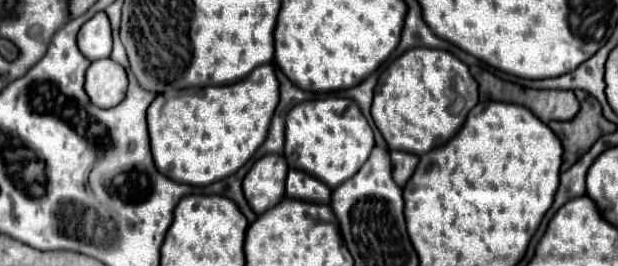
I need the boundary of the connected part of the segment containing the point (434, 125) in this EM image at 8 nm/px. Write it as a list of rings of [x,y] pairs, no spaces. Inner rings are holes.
[[[414,47],[394,59],[378,77],[372,119],[382,133],[388,149],[400,149],[422,155],[446,143],[466,121],[466,115],[478,101],[478,83],[469,68],[448,51]],[[462,97],[464,109],[452,113],[454,101]]]

